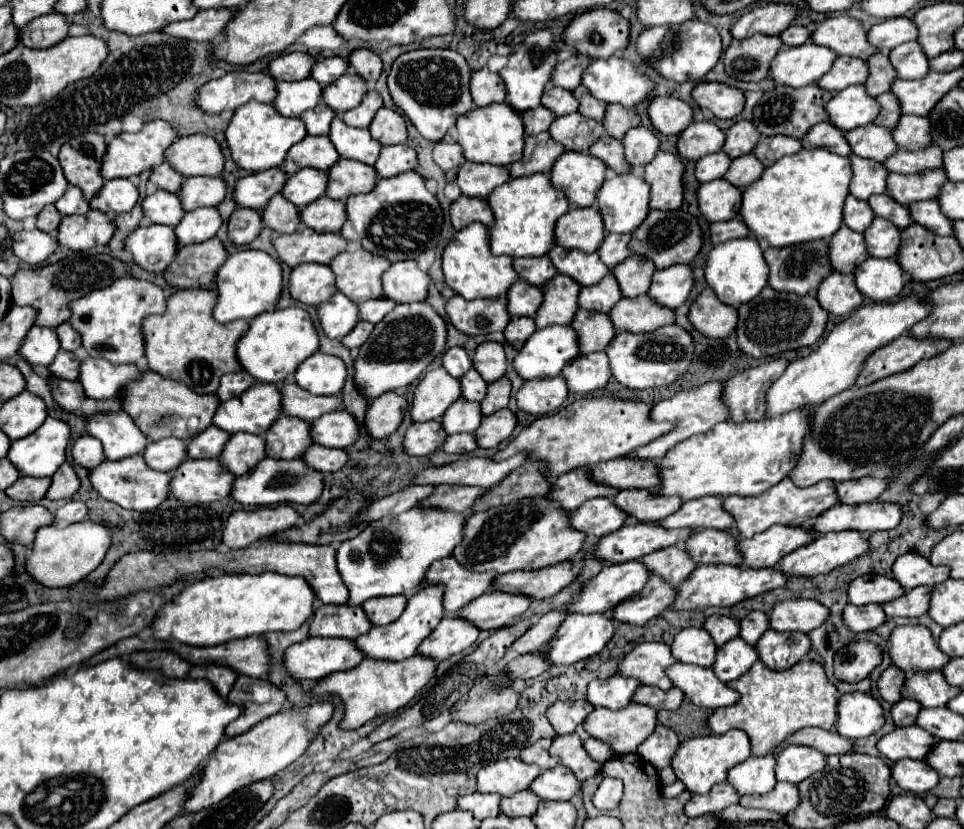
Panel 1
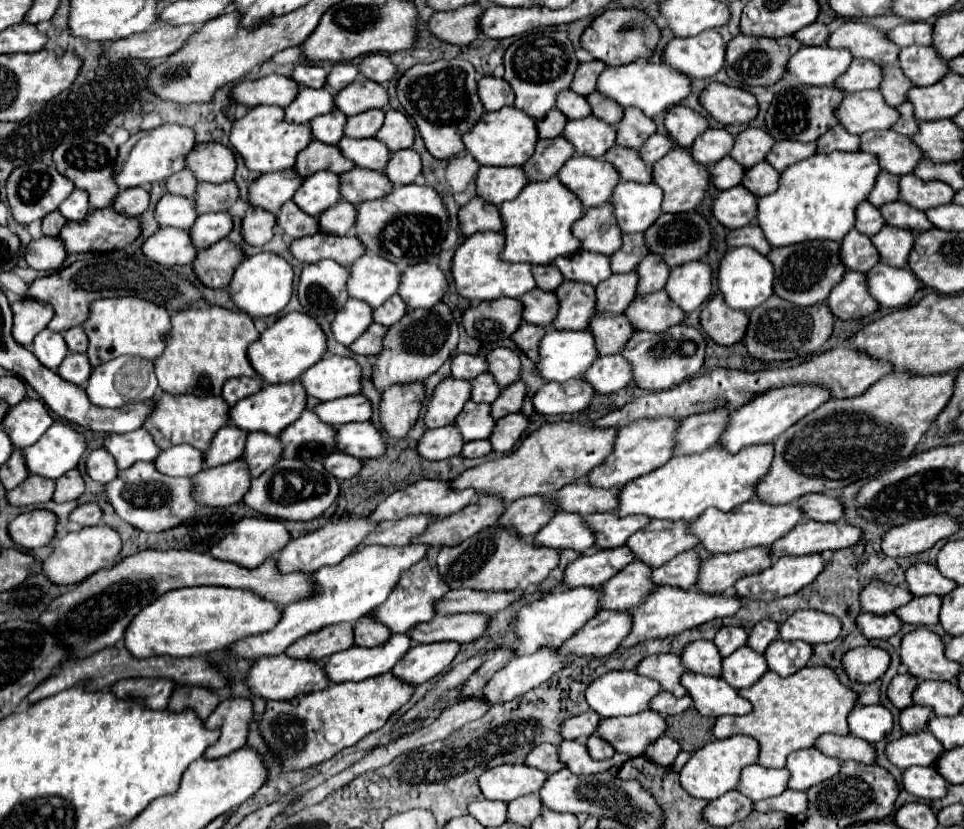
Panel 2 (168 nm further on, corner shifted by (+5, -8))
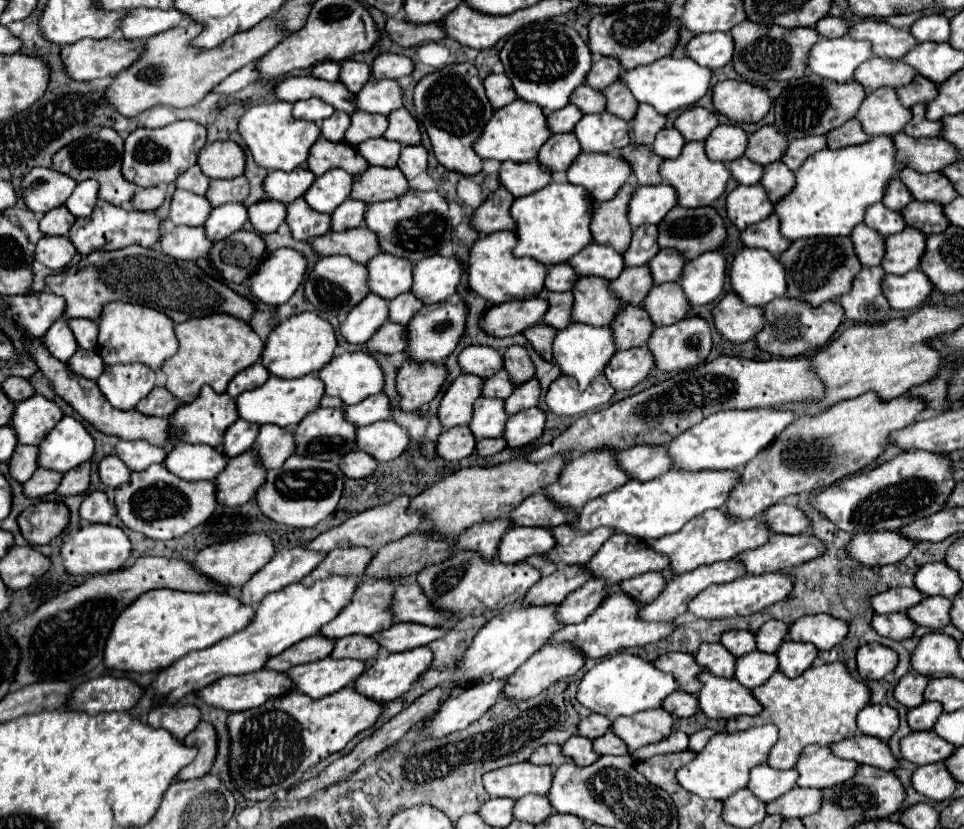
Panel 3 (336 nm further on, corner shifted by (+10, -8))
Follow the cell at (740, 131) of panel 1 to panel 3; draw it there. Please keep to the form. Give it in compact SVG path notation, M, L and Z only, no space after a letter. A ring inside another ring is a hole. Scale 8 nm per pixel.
M762 126L748 138L744 156L756 164L766 166L766 164L782 158L786 144L788 144L788 140L774 126Z

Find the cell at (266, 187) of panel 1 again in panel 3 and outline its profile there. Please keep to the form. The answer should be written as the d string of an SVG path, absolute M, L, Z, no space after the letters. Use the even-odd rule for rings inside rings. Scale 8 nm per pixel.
M294 168L294 172L270 172L264 180L264 192L270 200L290 204L300 198L314 182L314 174L308 168Z

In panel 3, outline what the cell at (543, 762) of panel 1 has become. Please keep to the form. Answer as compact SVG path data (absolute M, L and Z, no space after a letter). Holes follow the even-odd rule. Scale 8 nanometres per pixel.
M544 744L544 746L536 748L536 750L532 752L532 756L530 756L530 762L532 762L532 764L548 764L548 766L552 766L552 768L562 766L566 760L568 760L568 758L562 756L558 744Z

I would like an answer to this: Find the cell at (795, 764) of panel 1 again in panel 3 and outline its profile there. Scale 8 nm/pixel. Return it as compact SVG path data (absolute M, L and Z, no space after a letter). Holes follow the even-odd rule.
M806 746L796 762L798 770L798 782L800 788L828 788L834 784L840 784L854 776L856 762L836 758L826 746Z

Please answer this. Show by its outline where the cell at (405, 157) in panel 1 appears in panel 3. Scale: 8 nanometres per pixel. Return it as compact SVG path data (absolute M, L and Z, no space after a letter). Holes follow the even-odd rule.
M404 146L398 158L398 168L406 176L406 180L412 180L420 172L426 170L426 150L424 146Z

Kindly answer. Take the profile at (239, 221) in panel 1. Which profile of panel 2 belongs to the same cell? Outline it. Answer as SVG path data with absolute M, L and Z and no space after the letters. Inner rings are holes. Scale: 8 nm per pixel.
M249 208L243 218L243 236L247 244L263 246L273 238L275 230L275 214L263 210L263 208Z

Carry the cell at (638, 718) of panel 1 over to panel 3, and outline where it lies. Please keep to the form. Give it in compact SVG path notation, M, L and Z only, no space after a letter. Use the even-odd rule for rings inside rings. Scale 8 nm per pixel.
M656 708L634 716L616 718L610 730L624 740L624 744L628 746L628 754L634 754L638 748L666 738L672 732L672 724L674 718L662 708Z

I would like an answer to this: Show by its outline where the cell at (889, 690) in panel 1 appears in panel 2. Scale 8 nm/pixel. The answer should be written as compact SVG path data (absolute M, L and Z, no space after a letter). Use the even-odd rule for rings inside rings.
M897 674L897 676L891 680L889 688L887 688L887 696L889 696L889 700L891 700L899 710L903 710L903 708L907 708L907 706L913 704L911 694L913 694L913 690L915 690L917 684L919 684L919 680L917 680L915 676L911 676L911 674Z

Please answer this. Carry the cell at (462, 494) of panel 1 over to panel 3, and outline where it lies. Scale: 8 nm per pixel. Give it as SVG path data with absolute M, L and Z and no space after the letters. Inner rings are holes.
M366 546L336 548L336 550L328 552L326 560L322 564L318 564L318 568L314 568L314 572L310 576L306 576L302 582L304 584L312 584L314 580L326 578L330 574L346 574L346 572L364 574L366 572L366 566L374 558L374 552L376 550L366 548Z

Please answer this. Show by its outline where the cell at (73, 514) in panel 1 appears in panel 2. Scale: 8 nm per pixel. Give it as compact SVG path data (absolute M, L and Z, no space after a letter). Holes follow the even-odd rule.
M89 502L89 504L83 504L79 508L75 508L69 516L69 520L73 522L79 522L81 526L95 526L101 522L101 516L103 516L103 510L99 504L95 502Z

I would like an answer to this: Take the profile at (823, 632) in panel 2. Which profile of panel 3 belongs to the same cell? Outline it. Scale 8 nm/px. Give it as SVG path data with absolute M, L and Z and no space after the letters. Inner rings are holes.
M830 614L802 616L788 628L788 640L812 642L818 650L830 650L848 634L846 622Z

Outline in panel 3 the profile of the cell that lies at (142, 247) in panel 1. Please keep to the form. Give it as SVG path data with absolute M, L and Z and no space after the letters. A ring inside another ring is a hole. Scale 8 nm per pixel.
M174 226L172 230L164 232L160 238L160 250L176 260L206 258L210 246L212 244L206 240L204 230L190 226Z

